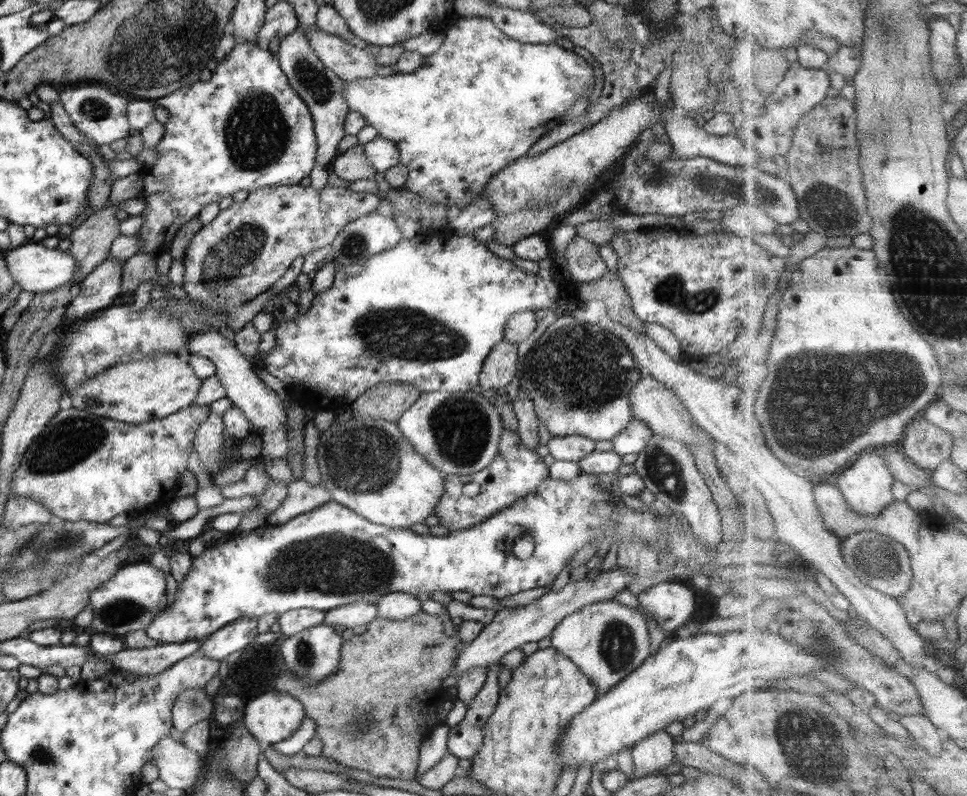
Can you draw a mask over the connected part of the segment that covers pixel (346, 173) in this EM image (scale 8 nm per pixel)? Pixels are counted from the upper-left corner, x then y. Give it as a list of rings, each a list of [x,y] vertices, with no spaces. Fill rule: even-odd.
[[[358,144],[334,158],[332,165],[333,172],[347,183],[355,183],[358,180],[374,180],[377,171],[370,165],[364,144]]]

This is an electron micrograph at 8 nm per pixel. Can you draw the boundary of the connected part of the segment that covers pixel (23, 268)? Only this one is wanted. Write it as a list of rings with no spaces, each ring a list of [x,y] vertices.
[[[29,240],[26,244],[4,252],[4,262],[10,270],[10,276],[24,292],[43,293],[69,284],[77,276],[78,266],[74,256],[61,252],[58,248],[46,248],[41,242]]]

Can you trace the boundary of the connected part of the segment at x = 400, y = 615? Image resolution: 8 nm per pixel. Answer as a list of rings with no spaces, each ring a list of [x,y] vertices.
[[[390,592],[376,601],[378,615],[390,620],[404,620],[422,609],[422,602],[410,593]]]

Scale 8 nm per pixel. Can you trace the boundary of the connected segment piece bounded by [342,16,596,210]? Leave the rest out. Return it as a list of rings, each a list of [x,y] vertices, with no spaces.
[[[459,17],[453,25],[447,27],[444,32],[446,38],[440,48],[432,55],[425,56],[425,62],[414,72],[395,72],[392,75],[380,76],[374,75],[370,78],[356,79],[354,82],[344,81],[344,100],[352,112],[356,111],[360,116],[366,118],[368,125],[376,128],[377,136],[382,136],[390,142],[394,142],[396,148],[400,150],[400,159],[402,165],[408,170],[408,175],[404,188],[416,194],[422,201],[428,204],[444,205],[447,209],[455,206],[458,209],[464,209],[470,205],[476,198],[477,192],[483,190],[487,183],[494,176],[509,166],[512,161],[526,156],[530,148],[536,144],[540,137],[550,132],[555,126],[563,121],[566,111],[571,108],[576,100],[585,98],[590,101],[595,87],[594,66],[589,65],[582,56],[574,51],[570,51],[557,43],[552,44],[524,44],[514,40],[498,28],[489,18],[476,17],[462,18]]]

